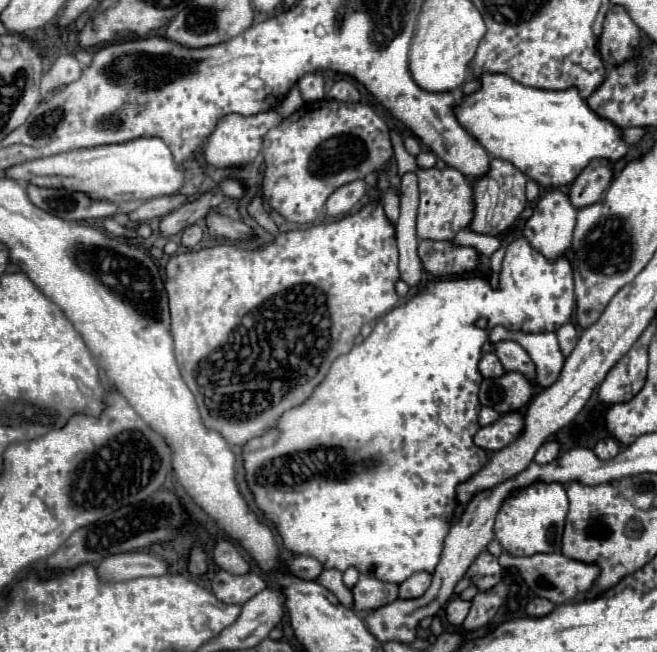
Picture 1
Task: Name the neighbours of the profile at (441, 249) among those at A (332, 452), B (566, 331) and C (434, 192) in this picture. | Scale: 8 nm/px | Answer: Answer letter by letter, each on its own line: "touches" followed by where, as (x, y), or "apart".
A: touches (453, 276)
B: apart
C: touches (435, 240)

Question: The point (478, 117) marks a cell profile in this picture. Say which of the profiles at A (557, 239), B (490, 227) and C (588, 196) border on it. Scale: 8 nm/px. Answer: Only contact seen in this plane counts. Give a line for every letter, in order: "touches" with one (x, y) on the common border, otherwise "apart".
A: touches (555, 188)
B: touches (512, 164)
C: touches (588, 164)

